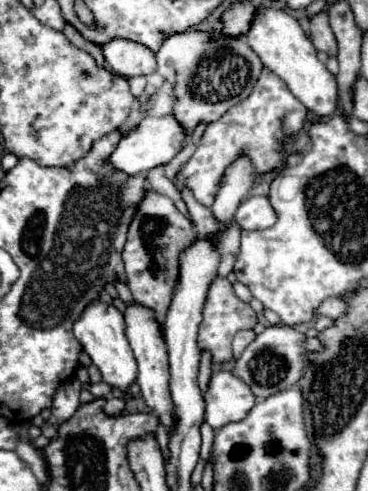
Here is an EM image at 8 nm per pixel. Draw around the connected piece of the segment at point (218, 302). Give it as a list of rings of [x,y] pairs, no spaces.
[[[217,278],[207,294],[207,302],[203,308],[203,322],[199,326],[199,348],[201,350],[209,350],[213,354],[213,362],[229,362],[231,356],[231,340],[239,330],[247,330],[253,328],[257,322],[255,312],[249,308],[249,304],[245,304],[243,300],[239,300],[233,292],[233,286],[227,278]]]

